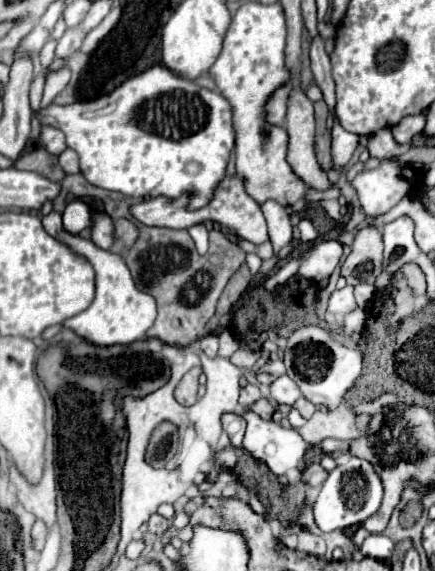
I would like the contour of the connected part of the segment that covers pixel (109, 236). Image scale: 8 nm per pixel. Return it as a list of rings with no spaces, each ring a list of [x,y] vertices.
[[[91,210],[91,240],[103,248],[103,250],[111,250],[111,246],[115,244],[115,224],[113,218],[107,212],[99,212],[99,210]]]

